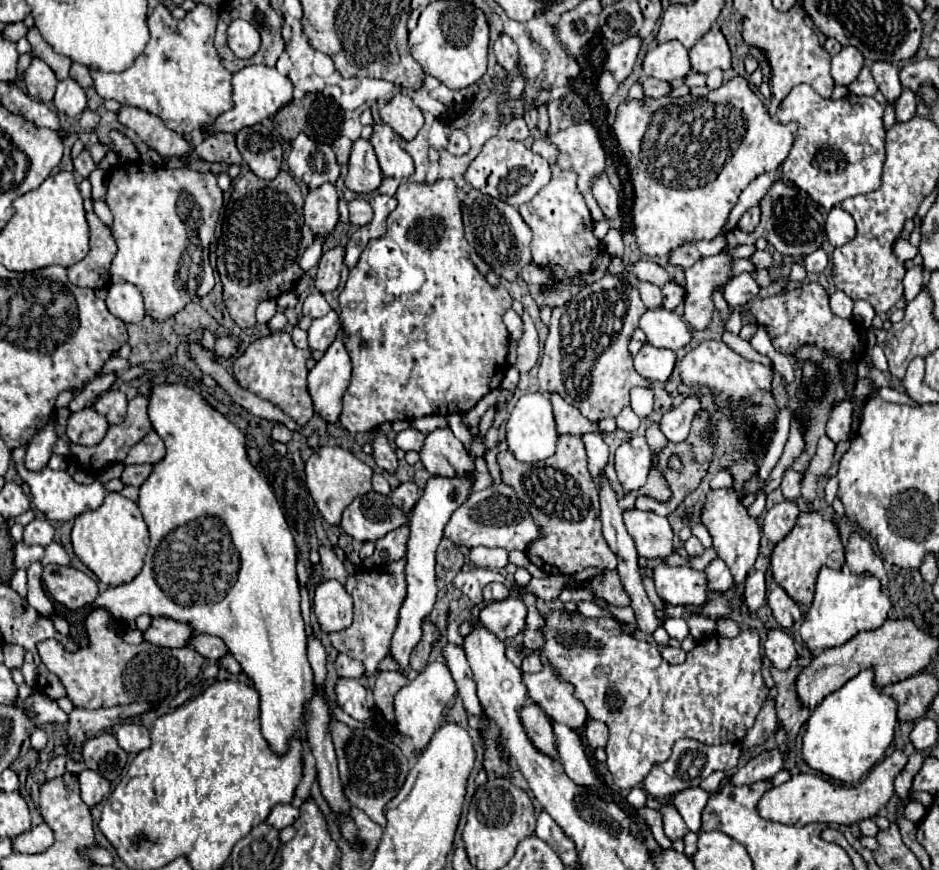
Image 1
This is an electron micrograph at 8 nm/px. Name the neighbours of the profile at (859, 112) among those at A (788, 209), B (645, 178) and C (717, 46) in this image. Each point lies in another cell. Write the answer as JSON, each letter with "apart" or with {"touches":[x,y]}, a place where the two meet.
{"A":{"touches":[804,191]},"B":{"touches":[792,140]},"C":"apart"}

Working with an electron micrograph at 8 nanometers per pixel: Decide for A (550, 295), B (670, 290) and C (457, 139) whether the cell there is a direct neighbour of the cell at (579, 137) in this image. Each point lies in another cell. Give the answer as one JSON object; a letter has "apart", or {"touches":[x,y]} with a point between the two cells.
{"A":{"touches":[574,171]},"B":"apart","C":"apart"}

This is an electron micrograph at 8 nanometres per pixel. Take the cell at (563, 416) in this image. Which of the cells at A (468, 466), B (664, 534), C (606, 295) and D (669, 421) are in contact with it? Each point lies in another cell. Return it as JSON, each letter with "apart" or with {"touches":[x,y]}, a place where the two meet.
{"A":"apart","B":"apart","C":{"touches":[574,407]},"D":"apart"}

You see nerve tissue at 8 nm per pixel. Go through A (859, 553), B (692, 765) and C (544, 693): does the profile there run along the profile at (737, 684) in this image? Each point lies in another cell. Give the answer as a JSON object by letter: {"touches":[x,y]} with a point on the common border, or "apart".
{"A":"apart","B":{"touches":[692,739]},"C":{"touches":[572,687]}}

